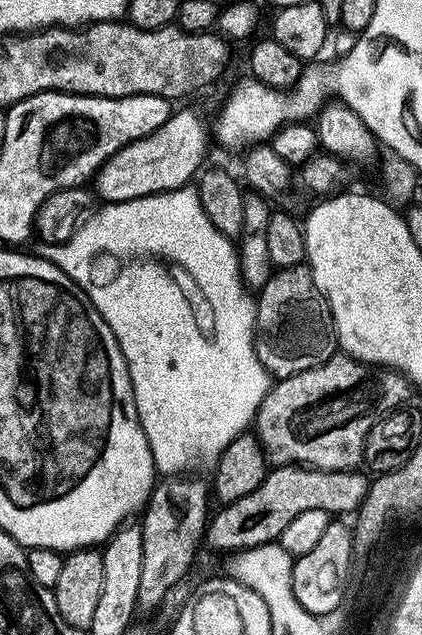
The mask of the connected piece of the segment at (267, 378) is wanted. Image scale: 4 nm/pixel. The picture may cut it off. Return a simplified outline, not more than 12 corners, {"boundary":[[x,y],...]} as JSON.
{"boundary":[[194,186],[41,245],[130,368],[166,478],[272,387],[258,305]]}

